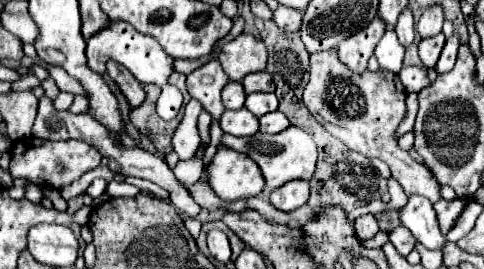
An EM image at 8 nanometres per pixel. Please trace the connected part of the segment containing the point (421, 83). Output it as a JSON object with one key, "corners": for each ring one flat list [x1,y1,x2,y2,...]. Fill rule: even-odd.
{"corners":[[405,66,399,72,399,78,407,92,421,92,423,88,427,88,431,84,427,78,427,68,423,68,423,66]]}

